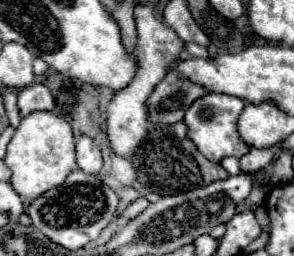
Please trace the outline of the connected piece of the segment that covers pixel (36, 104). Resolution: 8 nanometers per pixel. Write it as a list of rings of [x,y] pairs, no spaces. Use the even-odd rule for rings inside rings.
[[[33,83],[33,85],[19,91],[17,105],[19,105],[21,115],[27,117],[33,111],[51,111],[55,107],[55,99],[45,85]]]

